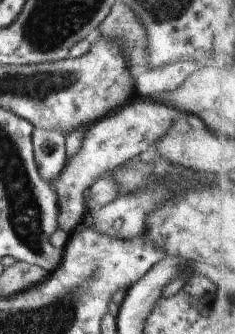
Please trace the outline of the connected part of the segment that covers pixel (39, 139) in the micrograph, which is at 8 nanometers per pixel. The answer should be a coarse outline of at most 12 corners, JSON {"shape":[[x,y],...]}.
{"shape":[[33,130],[39,175],[52,187],[67,162],[60,131]]}

